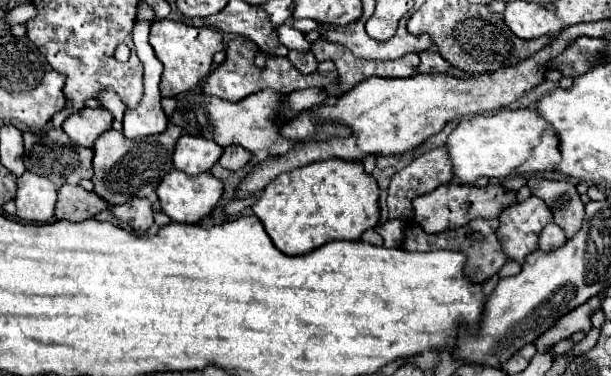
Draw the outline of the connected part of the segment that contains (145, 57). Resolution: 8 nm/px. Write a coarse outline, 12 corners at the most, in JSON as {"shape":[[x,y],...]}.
{"shape":[[136,21],[132,41],[144,65],[144,95],[124,113],[124,135],[162,133],[162,63],[148,43],[152,21]]}

